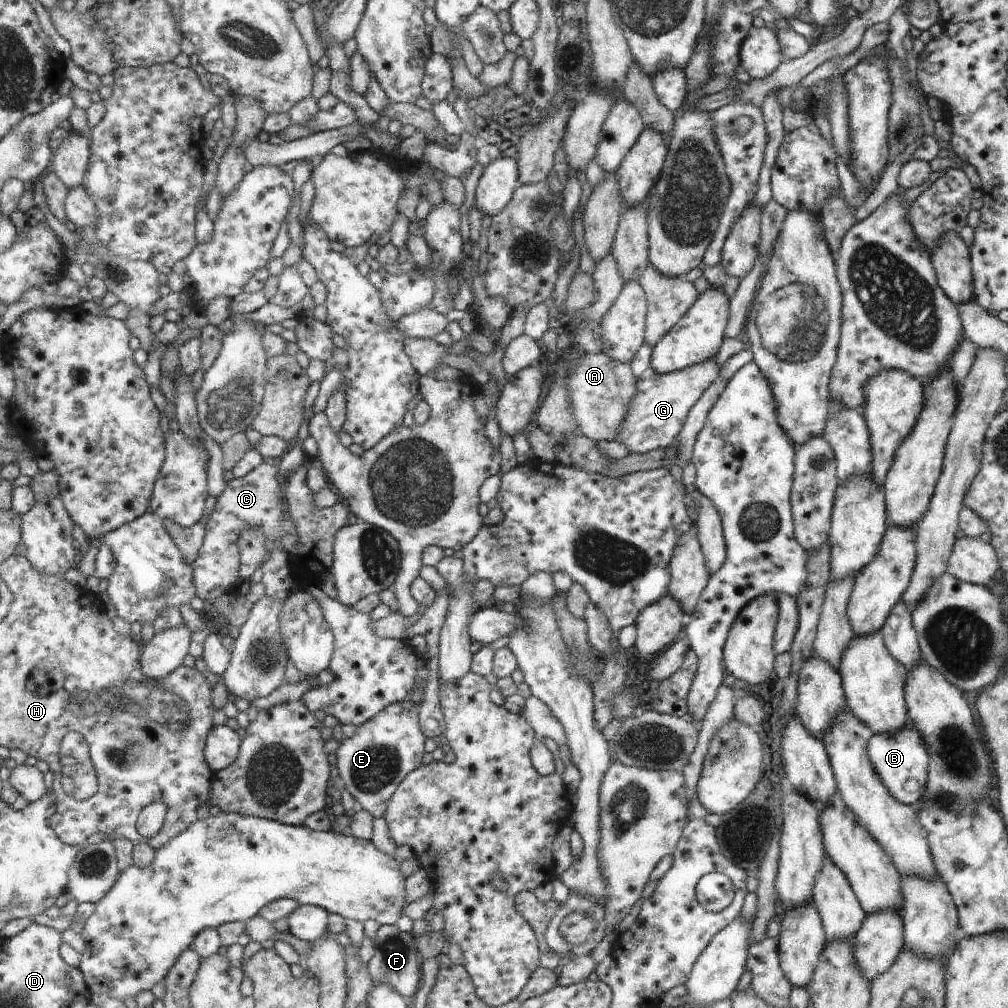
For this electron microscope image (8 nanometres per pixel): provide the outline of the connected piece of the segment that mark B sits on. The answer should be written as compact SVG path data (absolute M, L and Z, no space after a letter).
M907 723L898 732L874 734L868 740L866 752L874 766L874 772L880 776L880 780L888 788L892 798L896 798L898 802L906 805L914 805L921 800L926 792L930 756L926 752L926 744L924 744L920 732L911 723Z

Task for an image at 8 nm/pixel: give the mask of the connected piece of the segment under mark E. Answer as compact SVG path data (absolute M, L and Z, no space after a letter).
M418 660L418 679L412 693L418 688L422 690L420 702L411 701L410 694L406 700L388 706L374 720L359 726L352 737L346 737L338 749L337 767L346 788L354 796L358 807L368 810L376 818L385 818L388 806L391 805L400 785L415 770L425 765L427 734L424 734L421 725L420 709L426 702L425 689L429 676L427 664Z

